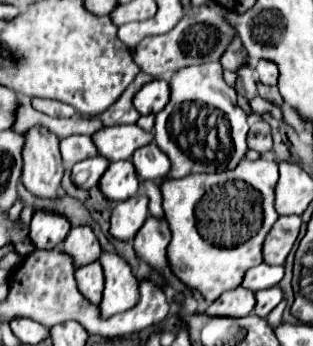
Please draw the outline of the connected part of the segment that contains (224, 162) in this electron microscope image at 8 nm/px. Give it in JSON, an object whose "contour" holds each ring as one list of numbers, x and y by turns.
{"contour":[[202,63,178,71,170,79,170,89,172,95,168,105,156,115,154,141,166,155,170,155,172,171,160,179,160,183,144,183,150,199,150,213,154,217,164,217,160,195,162,181,182,179,192,173,230,171,246,157,248,151,246,113,236,105,236,93,224,83,220,63]]}

